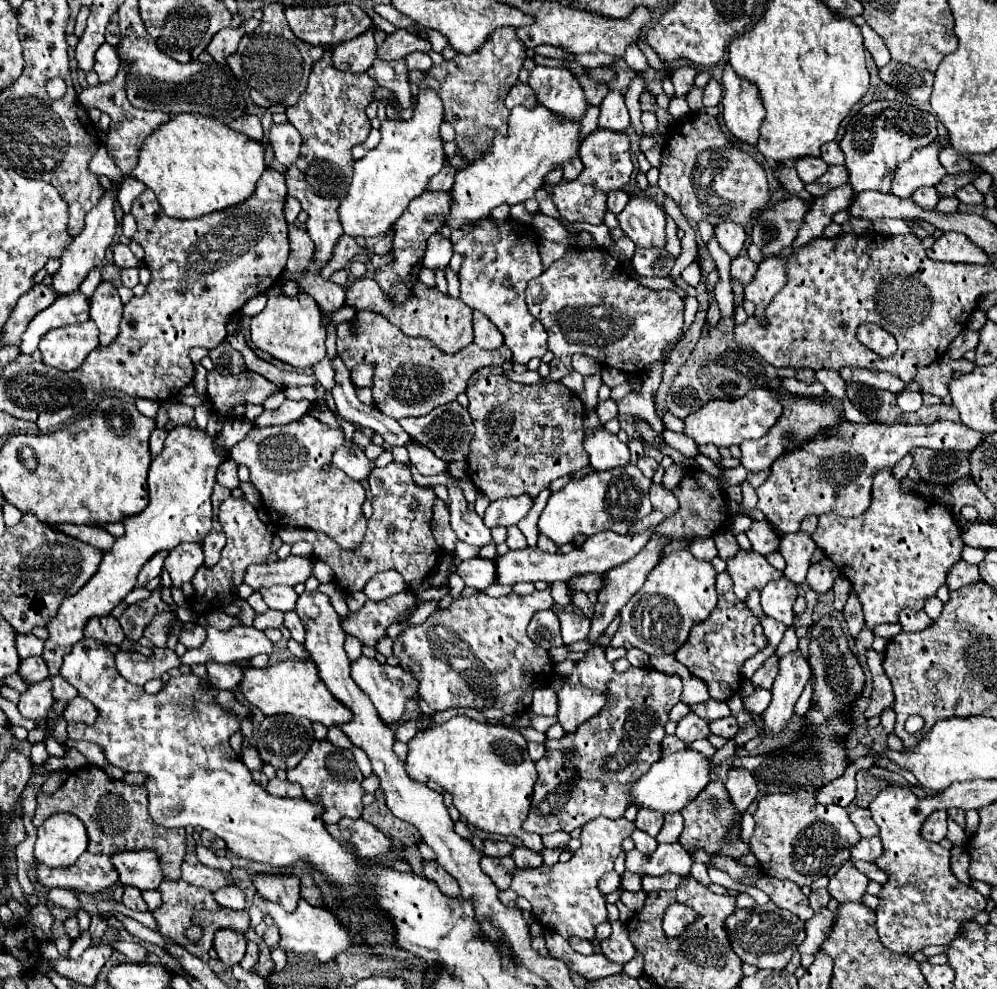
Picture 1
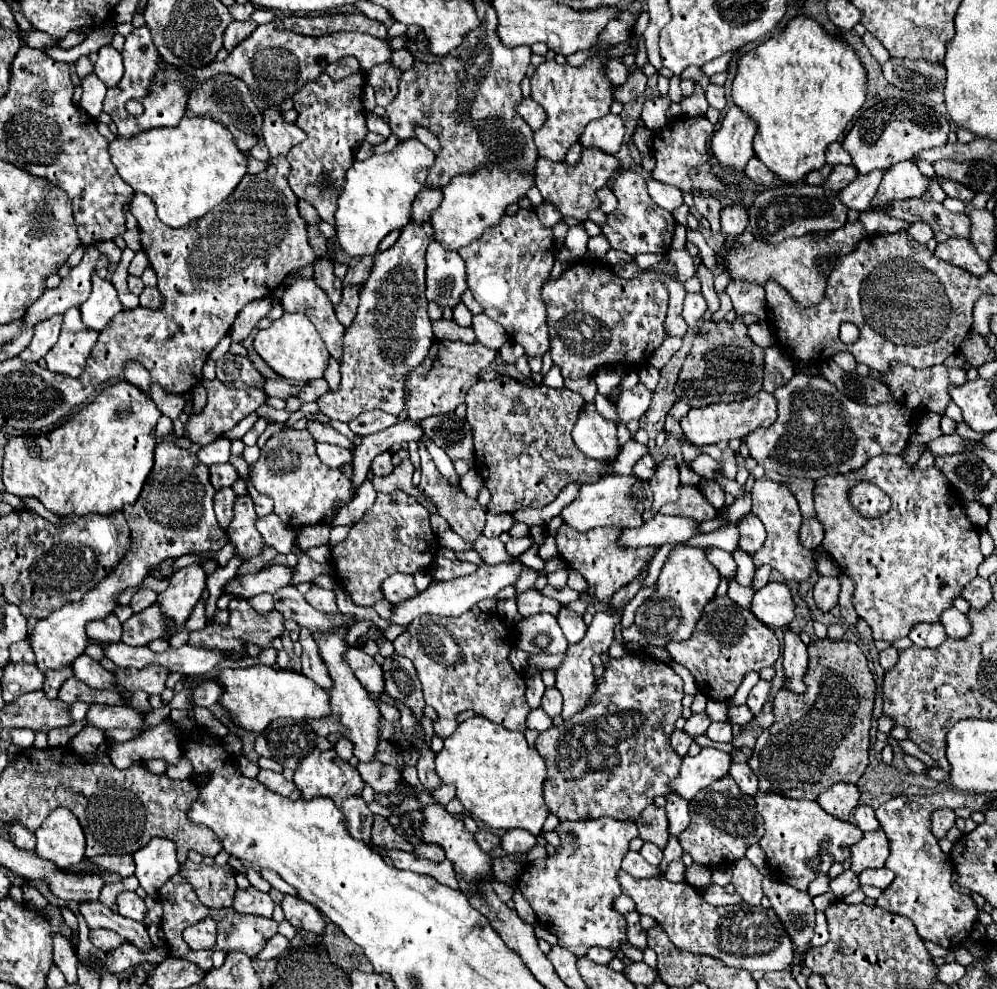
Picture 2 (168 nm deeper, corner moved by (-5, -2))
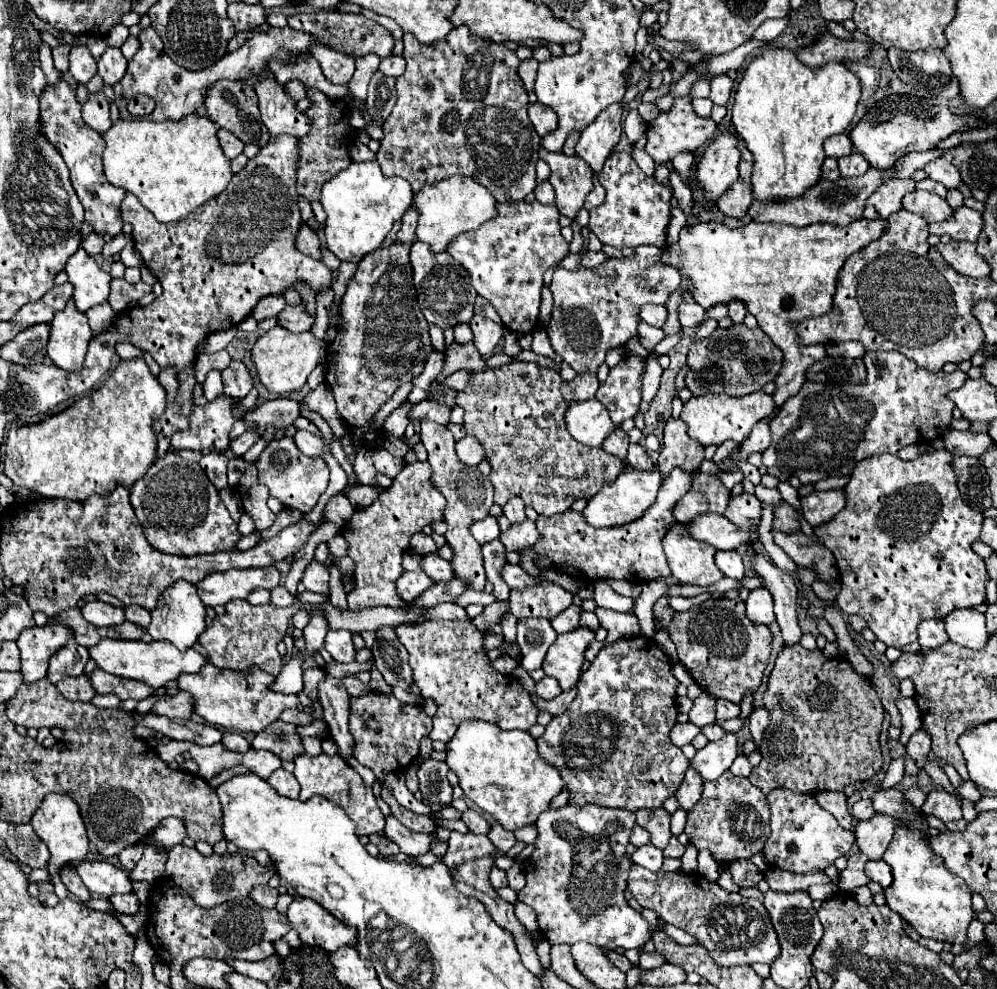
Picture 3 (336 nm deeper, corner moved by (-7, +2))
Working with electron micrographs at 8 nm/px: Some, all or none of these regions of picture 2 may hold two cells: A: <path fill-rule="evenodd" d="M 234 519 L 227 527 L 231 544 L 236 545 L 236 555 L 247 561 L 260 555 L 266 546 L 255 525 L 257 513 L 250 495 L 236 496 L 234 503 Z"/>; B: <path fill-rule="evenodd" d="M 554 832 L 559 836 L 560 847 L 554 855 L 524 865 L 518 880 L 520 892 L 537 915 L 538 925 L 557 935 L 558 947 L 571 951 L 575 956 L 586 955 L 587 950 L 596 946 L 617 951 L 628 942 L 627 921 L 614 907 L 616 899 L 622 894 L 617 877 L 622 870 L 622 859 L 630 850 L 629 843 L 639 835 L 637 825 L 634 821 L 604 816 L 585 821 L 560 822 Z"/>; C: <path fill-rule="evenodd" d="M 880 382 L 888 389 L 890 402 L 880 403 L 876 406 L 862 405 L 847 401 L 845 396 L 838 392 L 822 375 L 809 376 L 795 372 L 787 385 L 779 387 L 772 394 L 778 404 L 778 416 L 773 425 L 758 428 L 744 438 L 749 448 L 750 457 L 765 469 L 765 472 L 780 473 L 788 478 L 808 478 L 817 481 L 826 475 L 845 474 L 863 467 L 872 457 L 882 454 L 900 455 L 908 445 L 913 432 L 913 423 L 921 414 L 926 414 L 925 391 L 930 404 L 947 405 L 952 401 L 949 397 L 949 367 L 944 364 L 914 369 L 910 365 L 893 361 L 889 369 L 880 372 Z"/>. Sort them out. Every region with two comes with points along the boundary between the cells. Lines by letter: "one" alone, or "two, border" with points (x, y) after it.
A: one
B: one
C: one

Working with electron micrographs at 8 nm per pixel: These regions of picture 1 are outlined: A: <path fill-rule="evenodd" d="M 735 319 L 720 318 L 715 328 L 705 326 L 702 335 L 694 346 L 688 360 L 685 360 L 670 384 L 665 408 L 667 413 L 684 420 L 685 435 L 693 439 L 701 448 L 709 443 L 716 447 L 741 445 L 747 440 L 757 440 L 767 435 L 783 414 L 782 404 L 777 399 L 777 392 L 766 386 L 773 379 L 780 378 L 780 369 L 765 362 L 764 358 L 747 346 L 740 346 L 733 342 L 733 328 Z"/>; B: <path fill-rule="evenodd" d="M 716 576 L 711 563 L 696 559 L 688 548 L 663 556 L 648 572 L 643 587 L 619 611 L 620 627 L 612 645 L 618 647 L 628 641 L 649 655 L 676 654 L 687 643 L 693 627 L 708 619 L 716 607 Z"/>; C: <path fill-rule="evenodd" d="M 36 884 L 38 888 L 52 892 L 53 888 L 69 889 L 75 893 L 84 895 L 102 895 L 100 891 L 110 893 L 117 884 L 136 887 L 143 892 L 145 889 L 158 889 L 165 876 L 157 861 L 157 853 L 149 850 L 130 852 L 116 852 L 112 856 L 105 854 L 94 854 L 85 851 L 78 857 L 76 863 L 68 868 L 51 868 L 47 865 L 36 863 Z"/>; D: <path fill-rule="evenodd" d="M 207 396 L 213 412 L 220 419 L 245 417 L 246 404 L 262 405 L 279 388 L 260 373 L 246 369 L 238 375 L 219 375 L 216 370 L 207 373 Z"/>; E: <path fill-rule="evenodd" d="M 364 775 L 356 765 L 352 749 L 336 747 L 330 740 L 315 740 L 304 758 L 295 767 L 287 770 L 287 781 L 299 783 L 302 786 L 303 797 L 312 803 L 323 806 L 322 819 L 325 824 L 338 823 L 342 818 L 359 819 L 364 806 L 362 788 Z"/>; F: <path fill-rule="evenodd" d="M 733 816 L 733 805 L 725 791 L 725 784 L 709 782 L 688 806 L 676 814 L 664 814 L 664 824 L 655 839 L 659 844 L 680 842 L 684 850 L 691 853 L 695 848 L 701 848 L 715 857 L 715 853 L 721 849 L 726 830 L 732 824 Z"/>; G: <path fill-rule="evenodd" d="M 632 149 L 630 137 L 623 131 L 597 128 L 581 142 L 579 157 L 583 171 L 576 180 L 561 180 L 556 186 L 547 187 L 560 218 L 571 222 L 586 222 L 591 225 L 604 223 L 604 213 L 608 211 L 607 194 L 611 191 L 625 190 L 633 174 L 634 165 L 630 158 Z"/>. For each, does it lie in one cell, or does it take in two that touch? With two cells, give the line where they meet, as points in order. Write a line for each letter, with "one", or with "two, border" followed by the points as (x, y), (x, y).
A: two, border (765, 387), (751, 388), (737, 398), (710, 399), (683, 419)
B: one
C: two, border (109, 856), (108, 860), (117, 874), (118, 883)
D: one
E: one
F: two, border (679, 811), (683, 822), (679, 841)
G: one

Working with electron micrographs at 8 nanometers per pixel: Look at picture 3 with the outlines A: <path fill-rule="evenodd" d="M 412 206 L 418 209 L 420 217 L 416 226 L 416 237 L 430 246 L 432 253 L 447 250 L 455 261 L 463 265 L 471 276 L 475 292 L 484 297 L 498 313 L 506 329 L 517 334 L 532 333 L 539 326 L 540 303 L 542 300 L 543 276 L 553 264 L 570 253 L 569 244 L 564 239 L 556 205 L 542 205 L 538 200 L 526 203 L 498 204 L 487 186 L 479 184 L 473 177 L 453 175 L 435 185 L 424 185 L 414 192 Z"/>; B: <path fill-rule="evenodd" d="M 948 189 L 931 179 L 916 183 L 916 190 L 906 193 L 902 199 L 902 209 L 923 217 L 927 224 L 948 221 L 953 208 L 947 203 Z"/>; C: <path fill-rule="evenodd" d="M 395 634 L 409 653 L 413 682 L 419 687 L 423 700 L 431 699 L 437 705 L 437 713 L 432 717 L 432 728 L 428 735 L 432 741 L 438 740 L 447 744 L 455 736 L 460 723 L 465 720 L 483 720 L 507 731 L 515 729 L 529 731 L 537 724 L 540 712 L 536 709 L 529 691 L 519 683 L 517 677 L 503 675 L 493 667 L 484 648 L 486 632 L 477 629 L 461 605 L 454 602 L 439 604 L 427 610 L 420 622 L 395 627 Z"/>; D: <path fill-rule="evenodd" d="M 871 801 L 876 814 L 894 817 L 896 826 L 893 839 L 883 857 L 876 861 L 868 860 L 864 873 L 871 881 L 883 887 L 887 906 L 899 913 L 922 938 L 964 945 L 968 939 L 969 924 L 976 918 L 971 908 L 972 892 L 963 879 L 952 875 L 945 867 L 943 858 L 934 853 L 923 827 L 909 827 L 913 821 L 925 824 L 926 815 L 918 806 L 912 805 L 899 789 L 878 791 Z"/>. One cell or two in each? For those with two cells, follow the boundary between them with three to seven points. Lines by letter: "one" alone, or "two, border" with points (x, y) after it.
A: two, border (497, 203), (493, 217), (474, 230), (460, 232), (449, 243), (447, 249)
B: two, border (916, 190), (929, 190), (945, 198)
C: two, border (467, 618), (445, 619), (423, 619)
D: two, border (882, 857), (890, 868), (892, 876), (892, 880), (884, 889)

